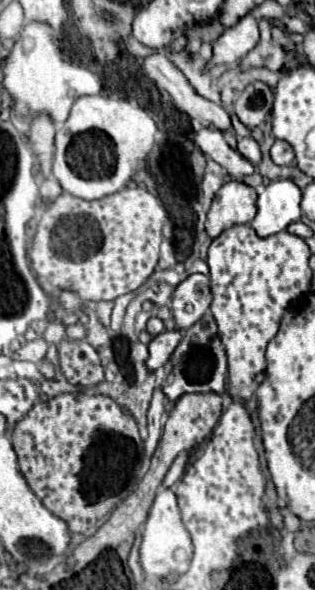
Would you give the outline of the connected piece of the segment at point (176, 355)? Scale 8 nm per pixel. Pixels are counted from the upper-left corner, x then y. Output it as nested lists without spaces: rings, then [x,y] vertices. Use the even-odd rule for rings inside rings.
[[[207,311],[191,329],[183,333],[181,343],[171,355],[171,371],[167,375],[167,381],[163,383],[163,395],[171,405],[179,401],[185,393],[225,393],[225,381],[227,381],[227,355],[223,349],[223,343],[217,333],[217,323]]]

